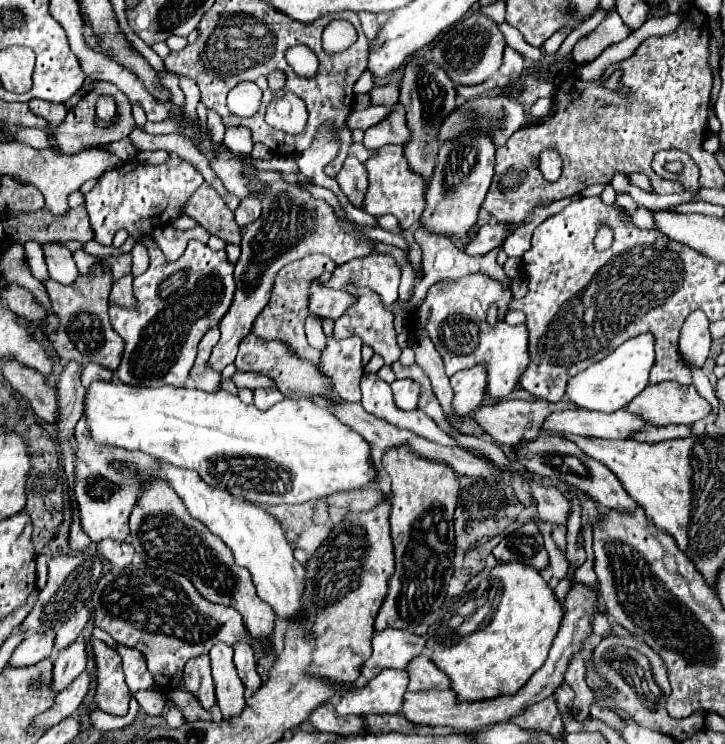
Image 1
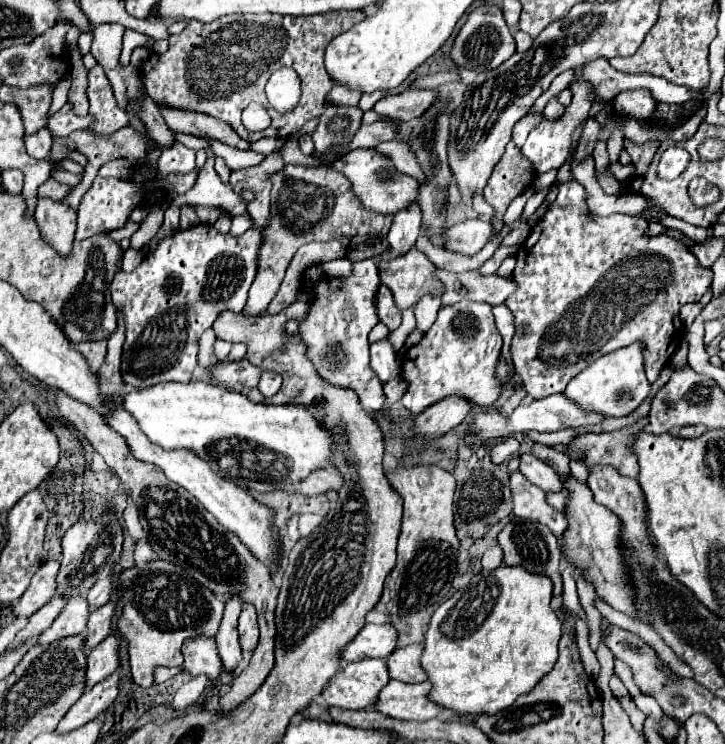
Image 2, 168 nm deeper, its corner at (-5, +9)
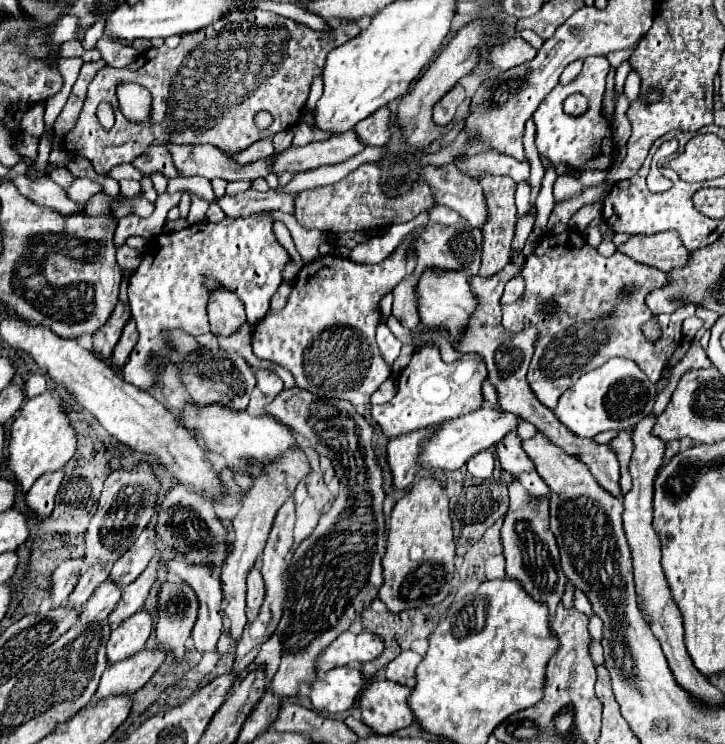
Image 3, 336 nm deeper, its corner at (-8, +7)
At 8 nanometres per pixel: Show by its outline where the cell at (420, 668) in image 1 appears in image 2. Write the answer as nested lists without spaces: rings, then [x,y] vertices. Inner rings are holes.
[[[407,645],[393,651],[387,661],[389,677],[405,683],[425,681],[425,671],[421,671],[421,665],[419,665],[421,651],[423,651],[423,645]]]

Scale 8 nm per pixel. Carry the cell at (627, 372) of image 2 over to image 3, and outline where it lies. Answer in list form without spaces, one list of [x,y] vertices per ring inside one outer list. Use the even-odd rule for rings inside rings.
[[[616,357],[606,361],[602,367],[584,373],[572,389],[560,397],[554,413],[572,433],[590,439],[600,431],[622,431],[636,425],[640,419],[648,417],[654,399],[656,387],[648,381],[648,377],[644,377],[644,371],[634,361]]]

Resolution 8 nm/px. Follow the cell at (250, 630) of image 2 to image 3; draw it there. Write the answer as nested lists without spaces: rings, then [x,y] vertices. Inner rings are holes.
[[[256,565],[250,573],[248,573],[248,597],[246,597],[246,607],[248,609],[258,609],[262,605],[264,599],[264,581],[260,575],[260,565]]]

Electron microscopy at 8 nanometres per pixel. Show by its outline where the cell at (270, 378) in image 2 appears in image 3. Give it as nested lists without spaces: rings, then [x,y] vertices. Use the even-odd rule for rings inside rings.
[[[258,369],[256,371],[256,379],[258,379],[258,389],[268,397],[268,399],[274,399],[282,389],[284,389],[284,383],[278,375],[274,375],[272,371],[268,369]]]

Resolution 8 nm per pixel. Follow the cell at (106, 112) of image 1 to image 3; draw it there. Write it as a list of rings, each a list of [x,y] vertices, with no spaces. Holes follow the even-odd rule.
[[[268,11],[230,13],[200,31],[182,35],[176,49],[166,49],[166,45],[152,47],[124,69],[102,67],[88,87],[76,127],[64,137],[64,149],[74,157],[90,159],[102,175],[114,165],[130,163],[152,143],[210,143],[222,151],[236,153],[254,141],[292,129],[306,105],[314,77],[322,75],[328,49],[346,43],[356,33],[360,33],[356,21],[340,21],[330,31],[314,31]],[[120,81],[144,85],[152,93],[150,123],[138,125],[120,113],[114,93]],[[102,101],[110,103],[116,115],[110,131],[98,127],[96,109]],[[262,109],[274,115],[274,123],[258,131],[252,117]]]

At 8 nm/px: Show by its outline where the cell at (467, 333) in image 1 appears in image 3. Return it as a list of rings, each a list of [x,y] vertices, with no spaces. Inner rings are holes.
[[[422,345],[414,351],[412,361],[400,373],[398,393],[394,395],[394,399],[384,405],[372,407],[372,417],[382,427],[382,431],[390,439],[394,439],[402,433],[424,429],[480,409],[480,405],[484,403],[482,385],[486,379],[488,369],[484,369],[484,361],[480,361],[480,357],[476,357],[474,353],[460,355],[460,359],[456,359],[454,363],[444,363],[436,345]]]

